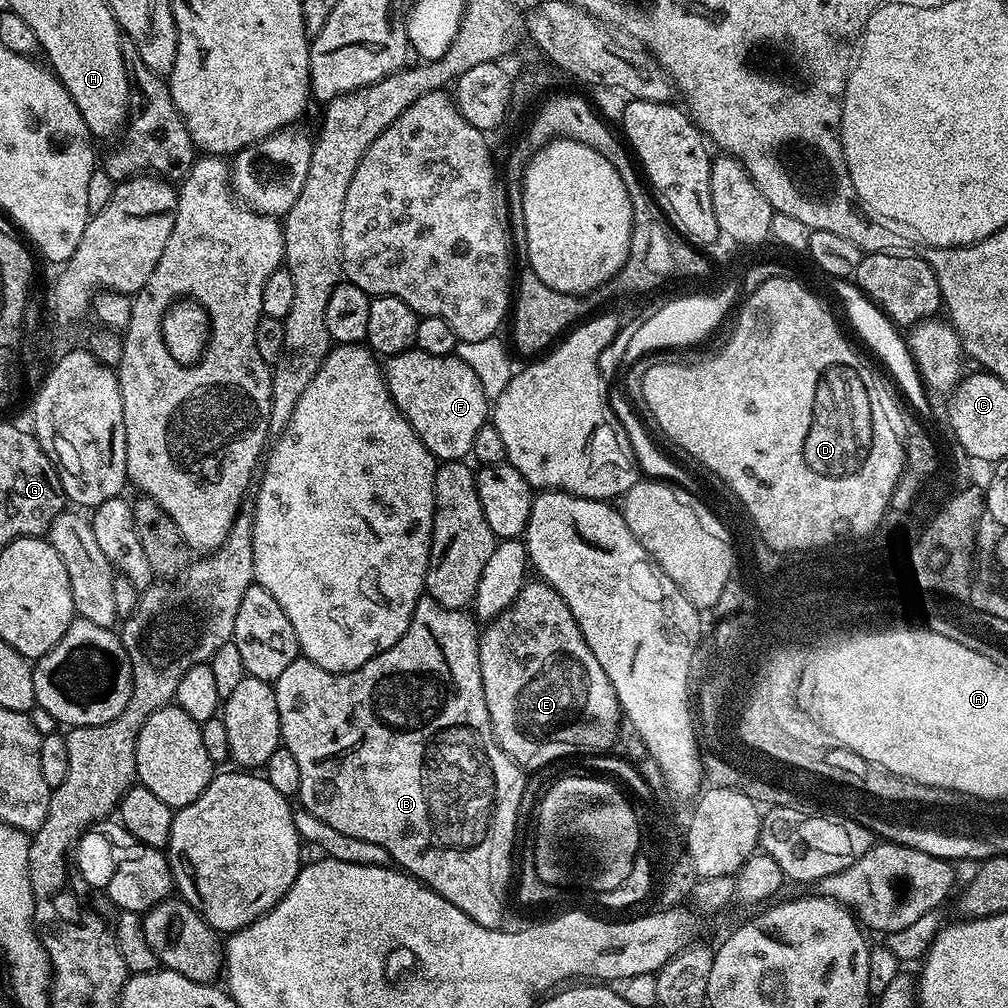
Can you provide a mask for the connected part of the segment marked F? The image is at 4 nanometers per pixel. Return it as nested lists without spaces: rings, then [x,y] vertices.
[[[419,350],[387,357],[383,370],[388,393],[397,410],[408,419],[418,438],[422,438],[422,442],[432,451],[437,461],[464,460],[472,451],[474,434],[478,434],[478,430],[482,430],[482,426],[490,420],[490,397],[482,390],[482,382],[478,382],[474,370],[470,370],[470,366],[466,366],[466,362],[462,362],[455,354],[435,356]]]

